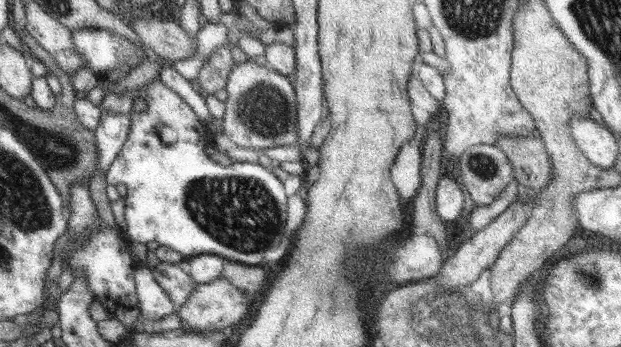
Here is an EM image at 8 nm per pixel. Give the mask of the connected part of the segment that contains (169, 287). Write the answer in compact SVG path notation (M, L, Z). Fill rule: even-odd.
M157 262L153 266L153 276L155 281L167 292L169 300L178 307L189 302L193 290L196 290L198 284L193 281L191 274L185 273L178 264L169 262Z

